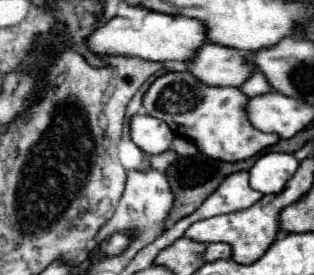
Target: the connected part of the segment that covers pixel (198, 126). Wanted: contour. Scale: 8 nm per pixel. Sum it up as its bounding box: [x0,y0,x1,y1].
[143,72,279,162]

